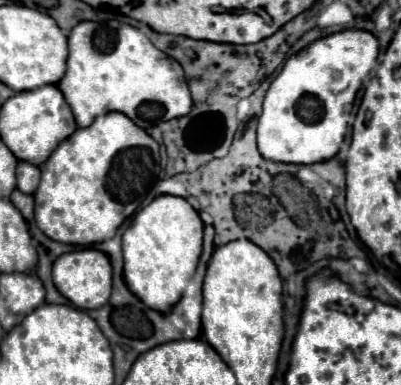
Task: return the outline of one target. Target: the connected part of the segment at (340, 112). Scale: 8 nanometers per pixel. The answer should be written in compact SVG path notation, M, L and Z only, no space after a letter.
M348 29L332 33L304 47L300 53L292 55L280 75L272 81L266 97L264 111L258 119L258 151L264 159L276 163L294 163L294 165L312 165L332 159L344 141L348 127L348 111L354 103L354 97L364 83L370 69L376 65L378 57L378 39L360 29Z

